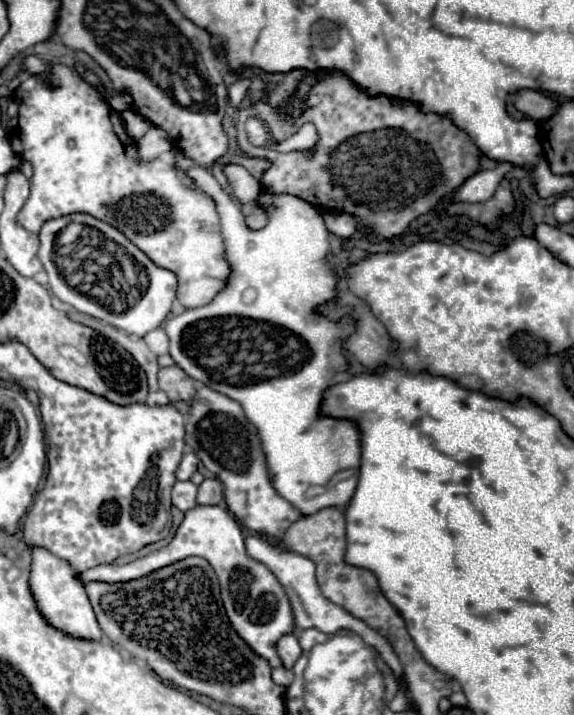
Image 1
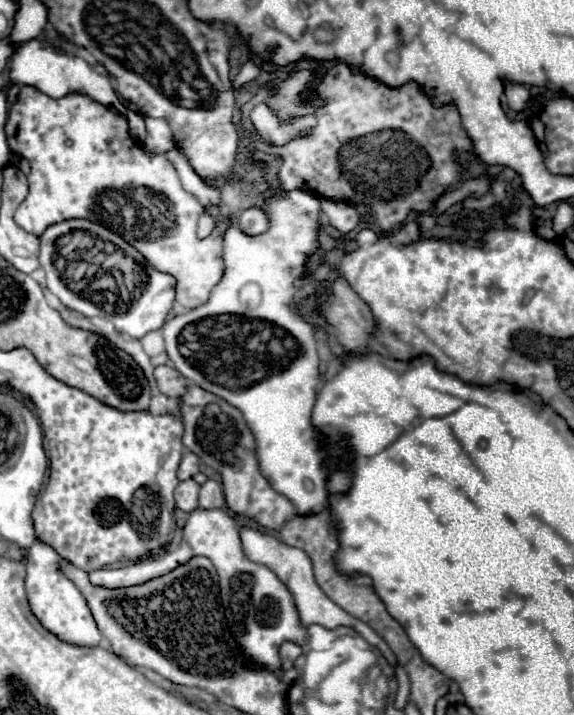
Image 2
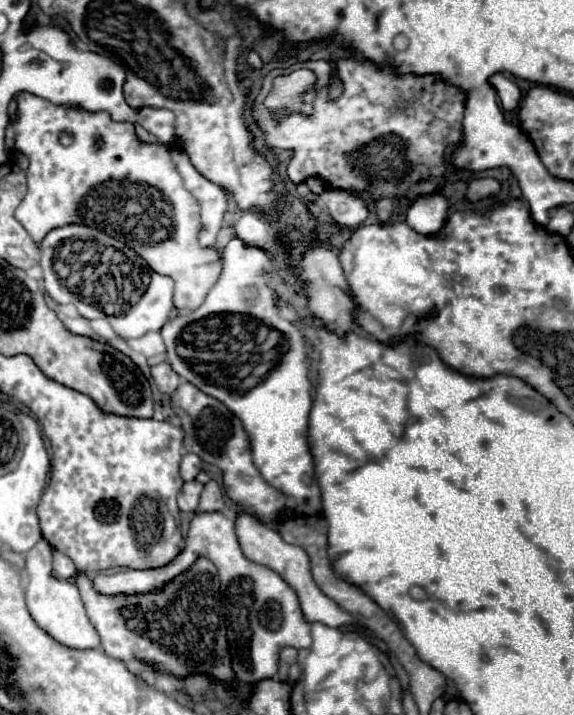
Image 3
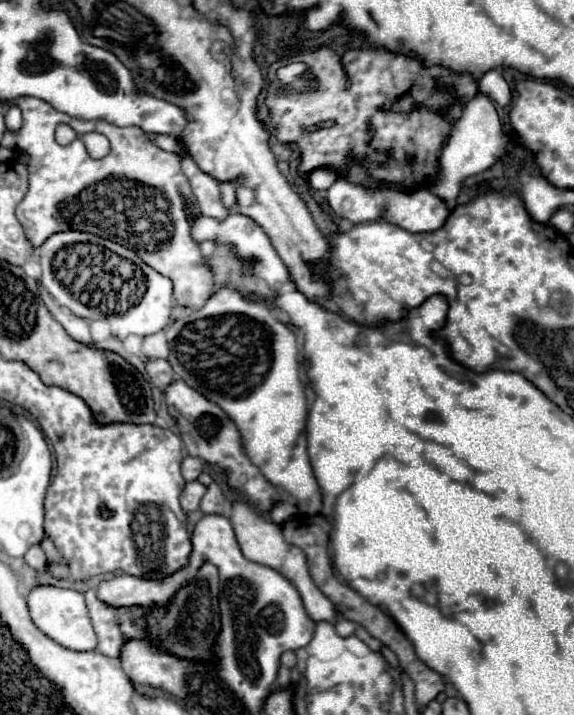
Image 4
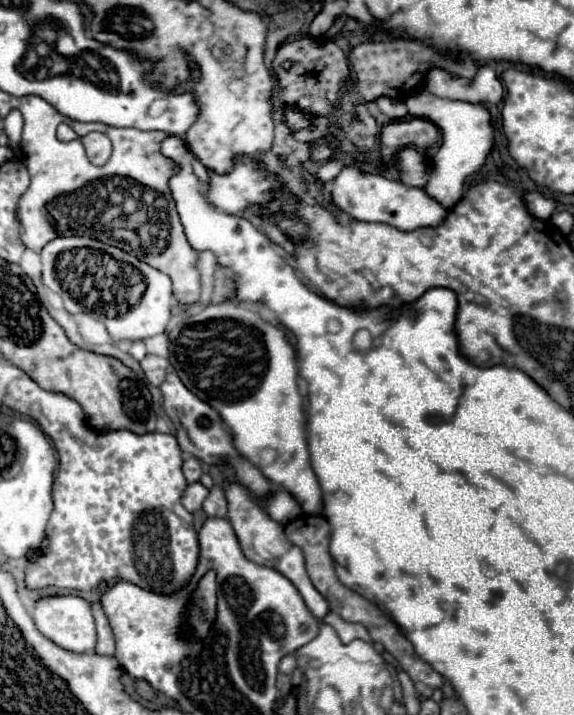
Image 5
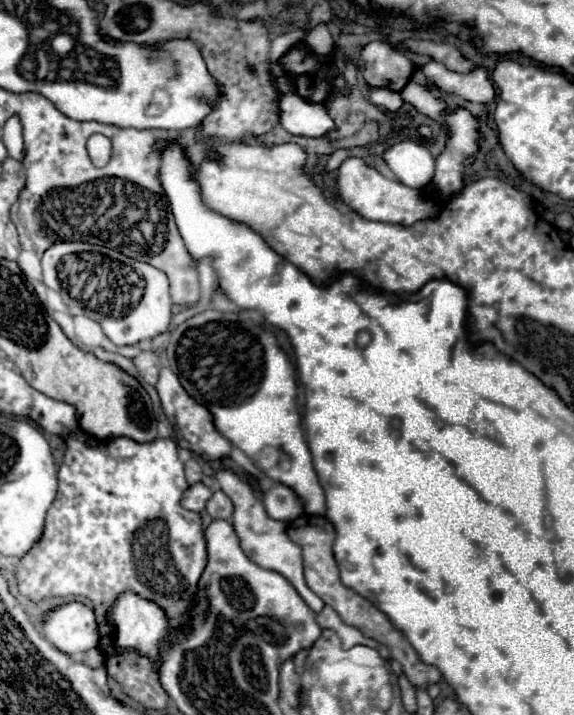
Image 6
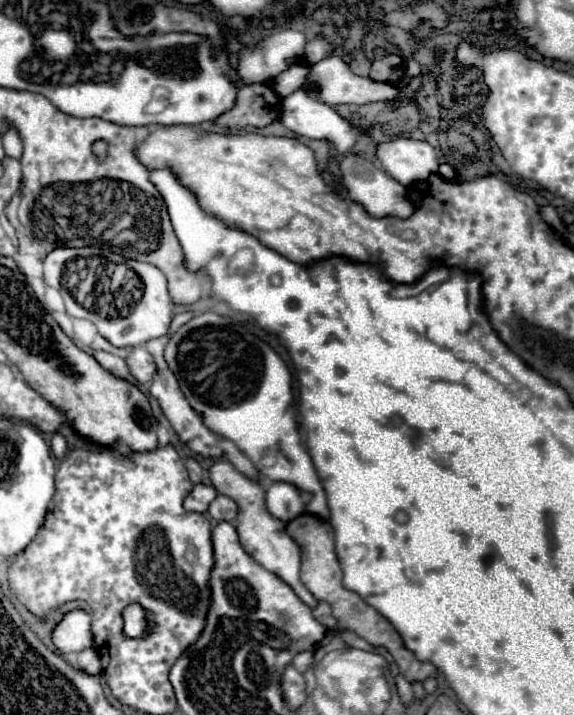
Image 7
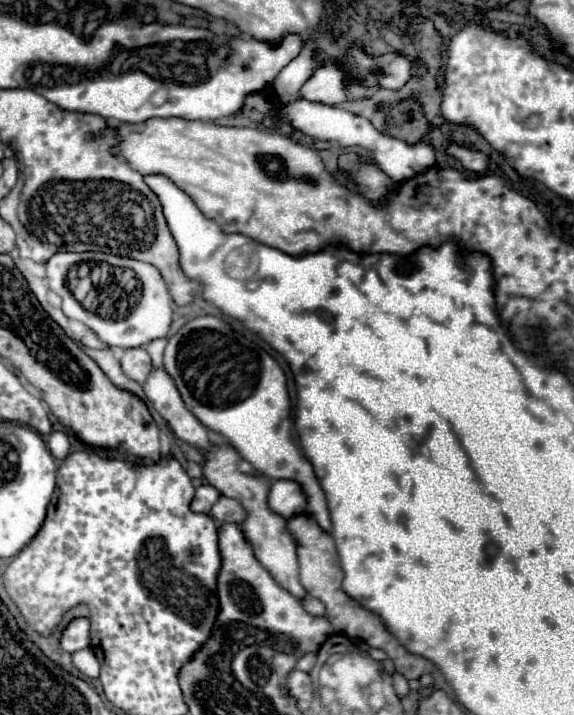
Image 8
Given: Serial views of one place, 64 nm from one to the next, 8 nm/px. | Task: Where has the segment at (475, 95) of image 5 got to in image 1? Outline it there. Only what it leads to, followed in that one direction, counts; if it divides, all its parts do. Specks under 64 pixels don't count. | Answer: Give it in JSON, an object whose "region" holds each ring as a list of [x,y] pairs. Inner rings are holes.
{"region":[[[526,88],[516,92],[514,106],[516,106],[516,110],[528,114],[534,122],[548,120],[556,112],[556,108],[558,108],[558,104],[554,100],[546,98],[544,94],[540,94],[536,90],[526,90]]]}

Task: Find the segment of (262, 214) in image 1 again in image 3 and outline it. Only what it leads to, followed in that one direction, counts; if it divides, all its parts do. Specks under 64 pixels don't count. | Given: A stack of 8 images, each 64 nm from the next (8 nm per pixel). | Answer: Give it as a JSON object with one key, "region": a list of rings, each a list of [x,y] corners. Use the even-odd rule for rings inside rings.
{"region":[[[244,212],[240,216],[240,220],[236,224],[232,224],[232,234],[238,240],[242,240],[246,246],[260,248],[260,250],[272,254],[278,230],[274,226],[266,224],[264,220],[260,220],[254,212]]]}

